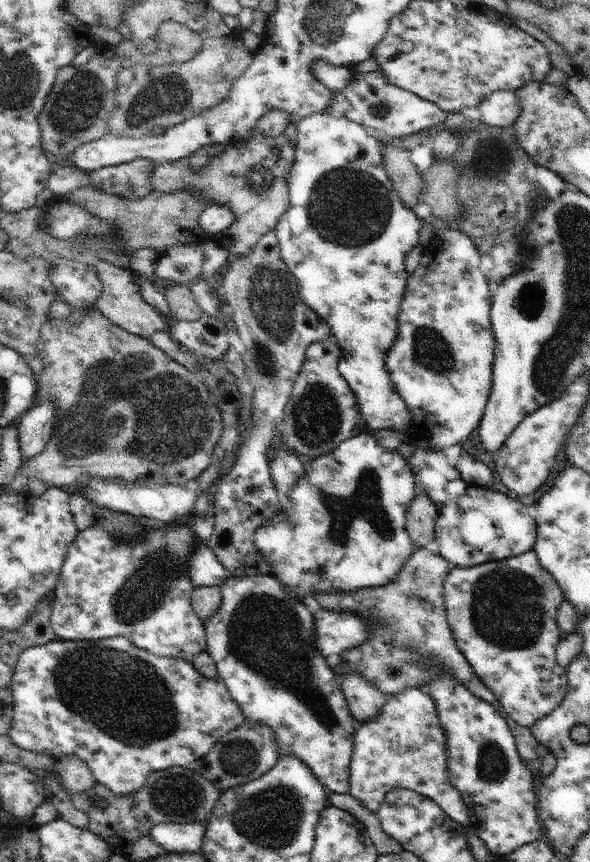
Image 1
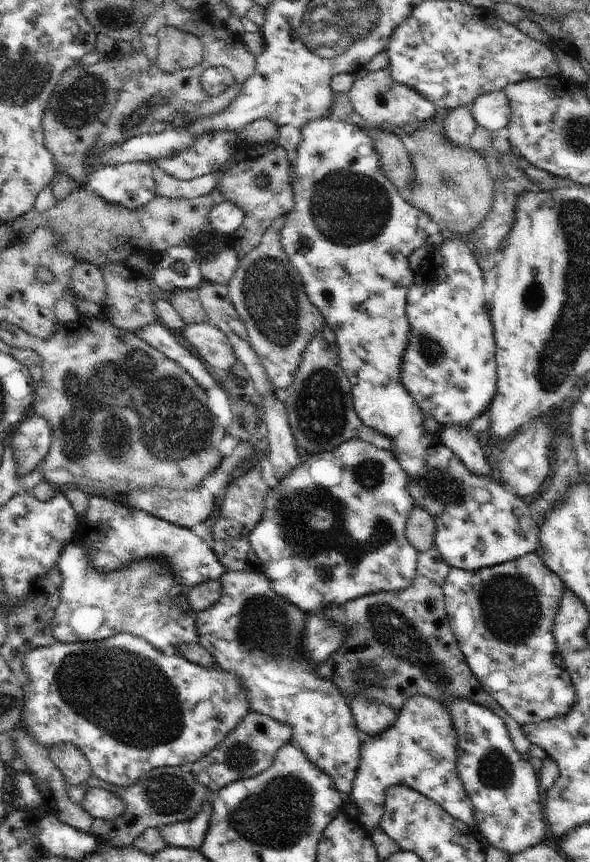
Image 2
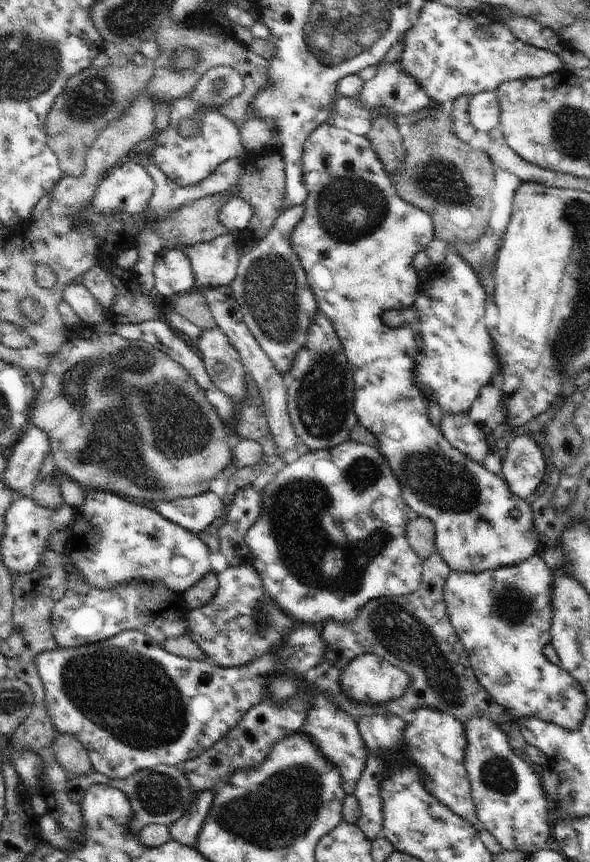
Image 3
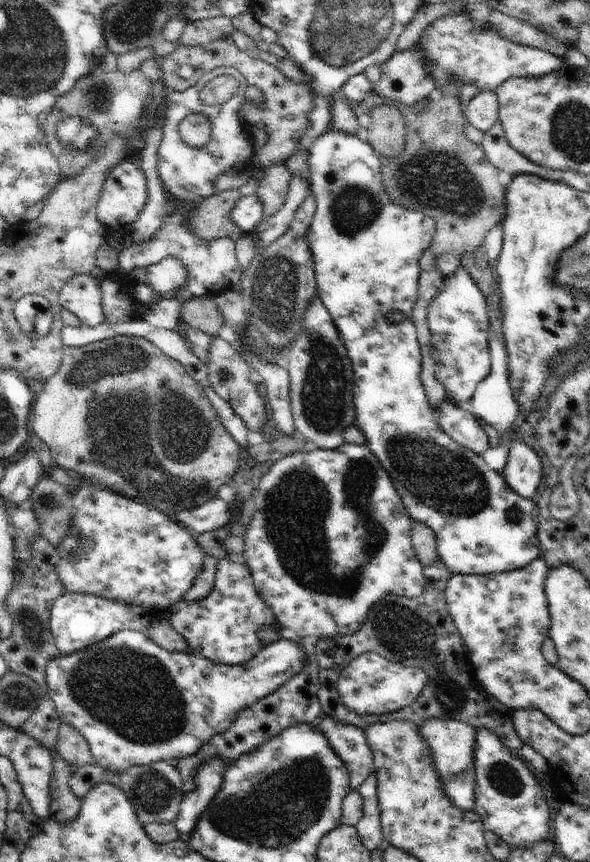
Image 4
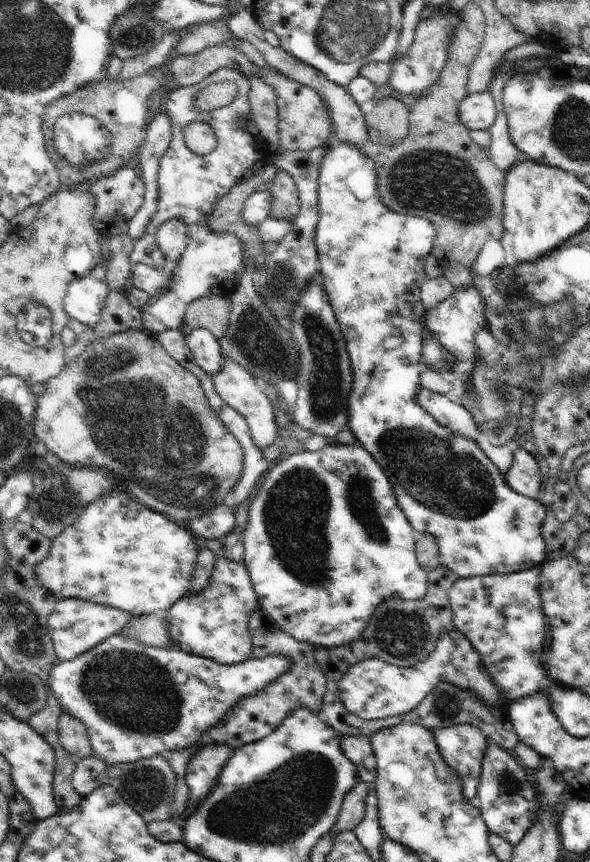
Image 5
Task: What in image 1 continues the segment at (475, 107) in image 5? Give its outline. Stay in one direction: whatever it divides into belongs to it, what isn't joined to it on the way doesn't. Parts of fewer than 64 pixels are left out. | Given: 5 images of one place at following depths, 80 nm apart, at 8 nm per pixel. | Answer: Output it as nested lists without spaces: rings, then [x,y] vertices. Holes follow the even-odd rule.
[[[497,91],[492,96],[484,98],[473,114],[487,126],[512,128],[516,118],[520,118],[520,112],[522,104],[514,91]]]

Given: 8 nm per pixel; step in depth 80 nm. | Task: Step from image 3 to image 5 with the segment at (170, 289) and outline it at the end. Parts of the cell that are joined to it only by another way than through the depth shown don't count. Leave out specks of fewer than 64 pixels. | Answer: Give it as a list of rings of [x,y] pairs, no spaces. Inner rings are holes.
[[[172,260],[170,266],[162,269],[150,268],[148,265],[136,263],[132,266],[133,286],[149,295],[159,295],[166,290],[169,285],[171,274],[175,269]]]

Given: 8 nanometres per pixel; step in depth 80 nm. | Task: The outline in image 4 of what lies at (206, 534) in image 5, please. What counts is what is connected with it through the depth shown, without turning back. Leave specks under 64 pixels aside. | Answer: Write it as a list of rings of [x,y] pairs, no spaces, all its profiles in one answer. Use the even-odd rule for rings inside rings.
[[[220,497],[205,502],[191,511],[180,511],[172,515],[173,520],[198,534],[228,529],[230,526],[230,504]]]

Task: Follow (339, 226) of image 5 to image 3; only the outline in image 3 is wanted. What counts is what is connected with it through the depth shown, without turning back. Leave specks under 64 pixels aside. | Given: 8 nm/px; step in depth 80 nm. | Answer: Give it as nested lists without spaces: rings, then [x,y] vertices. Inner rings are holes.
[[[331,121],[308,134],[302,154],[302,174],[308,200],[302,204],[304,218],[300,218],[296,229],[292,230],[290,246],[306,272],[306,282],[312,288],[319,311],[332,322],[340,340],[348,370],[353,376],[353,410],[358,424],[378,439],[375,448],[388,460],[413,515],[432,520],[435,548],[452,571],[478,573],[528,560],[540,548],[540,536],[530,504],[516,496],[501,475],[492,474],[483,464],[456,450],[442,436],[440,427],[430,422],[426,413],[427,402],[412,374],[419,350],[414,342],[417,332],[412,330],[410,323],[390,328],[382,319],[387,310],[406,310],[414,304],[419,274],[412,266],[412,260],[432,242],[433,219],[398,197],[368,138],[338,128]]]

